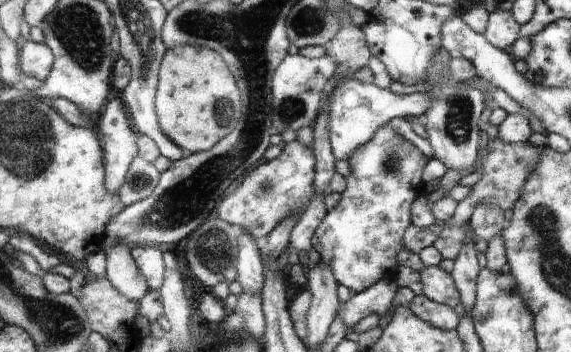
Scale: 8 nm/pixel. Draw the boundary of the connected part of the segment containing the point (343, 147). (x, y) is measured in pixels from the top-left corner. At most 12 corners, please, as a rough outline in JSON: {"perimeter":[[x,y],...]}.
{"perimeter":[[342,81],[330,94],[331,152],[348,161],[394,118],[423,116],[426,93]]}

